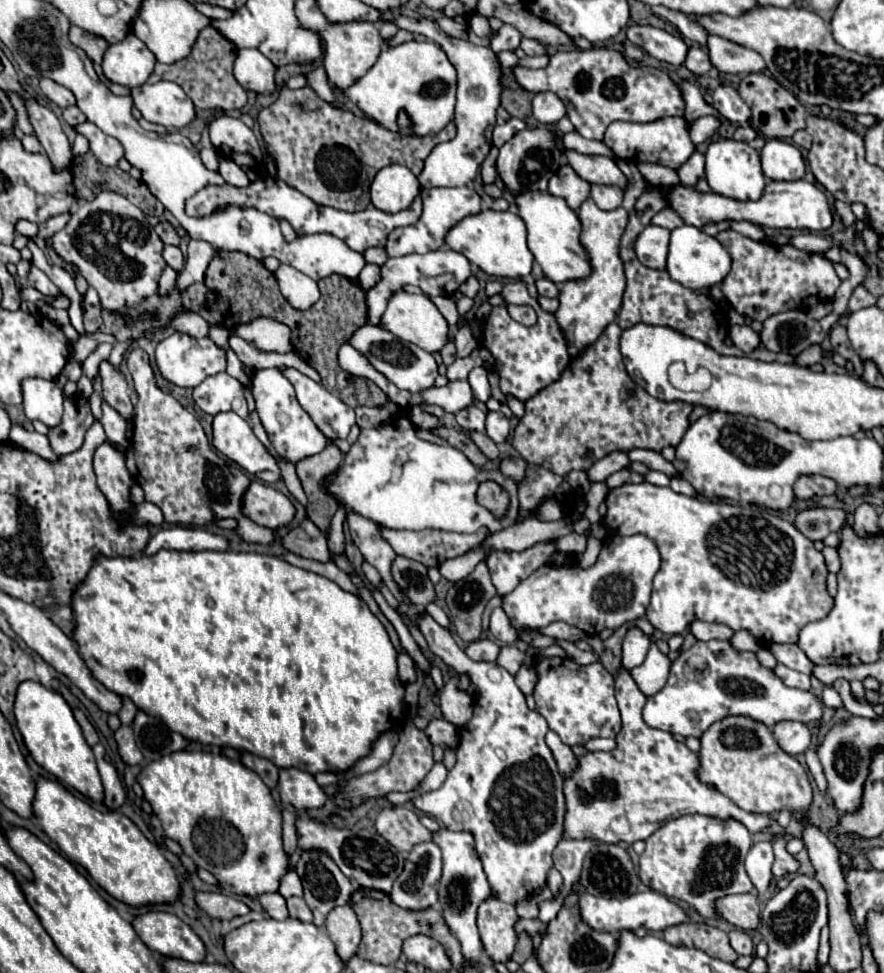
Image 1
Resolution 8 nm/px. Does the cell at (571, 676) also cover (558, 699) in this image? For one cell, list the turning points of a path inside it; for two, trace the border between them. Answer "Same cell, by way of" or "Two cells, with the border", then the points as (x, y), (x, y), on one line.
Same cell, by way of (567, 689)

